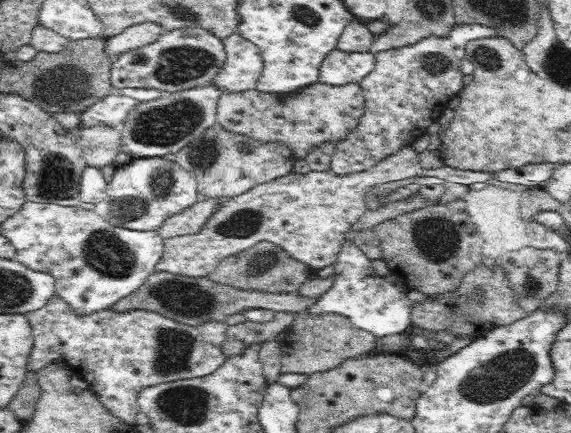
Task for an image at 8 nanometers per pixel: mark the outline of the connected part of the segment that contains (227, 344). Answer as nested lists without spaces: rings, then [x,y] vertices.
[[[279,311],[266,323],[247,321],[228,325],[226,339],[220,349],[227,358],[243,355],[254,343],[274,340],[278,333],[290,328],[293,319],[293,313]]]

